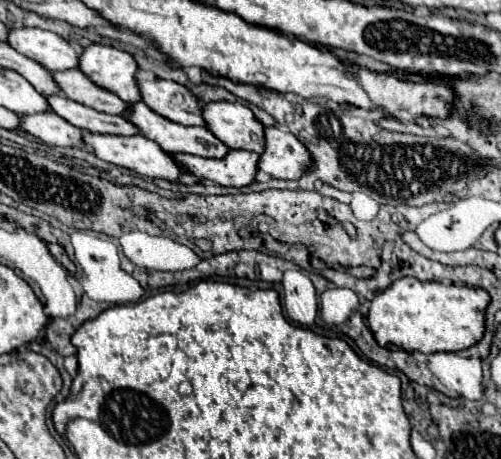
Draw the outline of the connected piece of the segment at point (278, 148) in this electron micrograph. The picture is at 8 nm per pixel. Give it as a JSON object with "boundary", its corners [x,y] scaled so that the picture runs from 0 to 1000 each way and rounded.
{"boundary":[[[529,277],[529,325],[517,338],[513,364],[549,390],[593,390],[617,359],[617,329],[601,320],[601,307],[561,281]]]}

